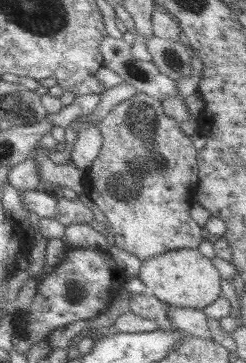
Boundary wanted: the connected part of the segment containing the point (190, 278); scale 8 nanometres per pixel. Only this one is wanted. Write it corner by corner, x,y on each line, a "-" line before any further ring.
197,249
172,250
143,259
135,277
142,281
150,295
172,307
201,310
221,297
219,273

